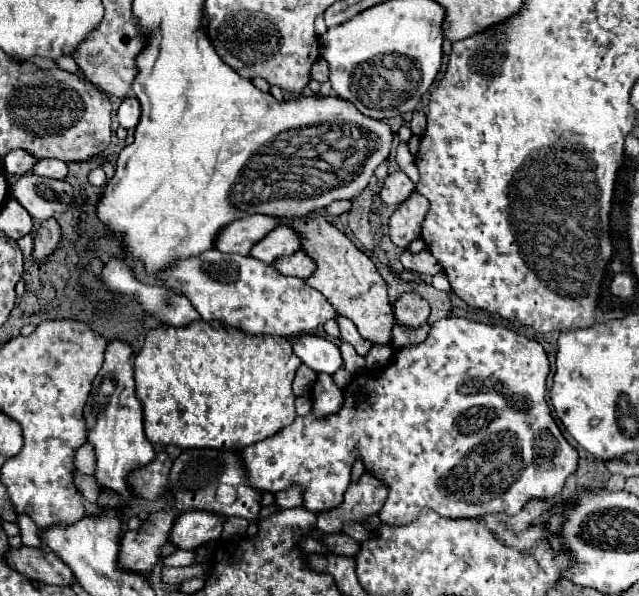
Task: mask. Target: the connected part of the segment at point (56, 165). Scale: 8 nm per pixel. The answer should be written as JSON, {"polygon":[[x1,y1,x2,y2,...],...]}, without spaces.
{"polygon":[[39,160,39,162,35,162,33,170,37,176,55,178,55,180,57,178,65,180,65,176,67,176,67,164,63,160]]}

